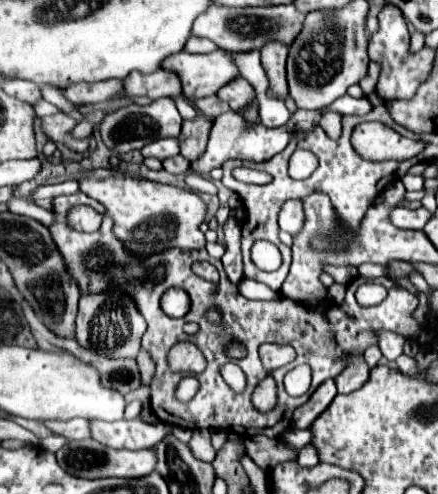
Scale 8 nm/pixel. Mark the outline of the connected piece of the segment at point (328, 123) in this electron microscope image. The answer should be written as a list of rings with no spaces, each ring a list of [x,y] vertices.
[[[325,112],[319,124],[327,132],[329,138],[337,140],[341,136],[341,114],[337,114],[337,112]]]

